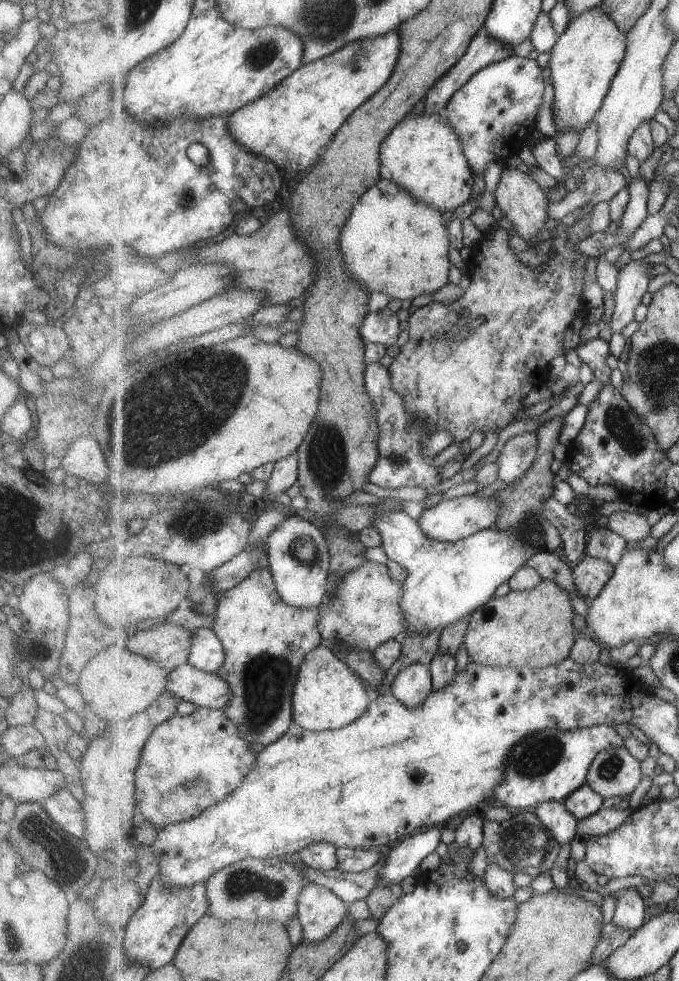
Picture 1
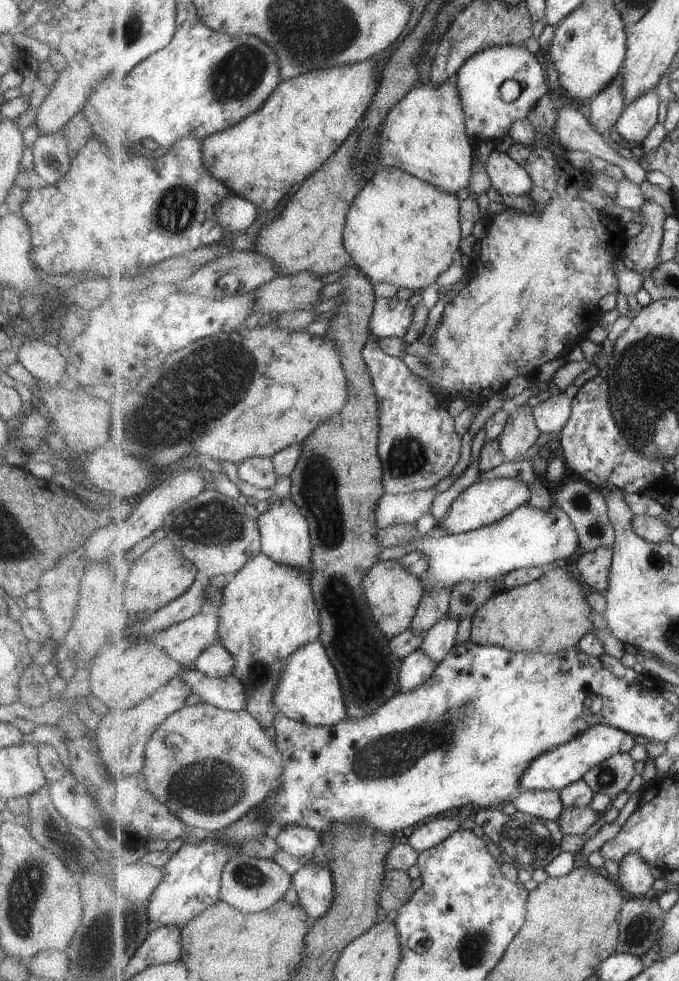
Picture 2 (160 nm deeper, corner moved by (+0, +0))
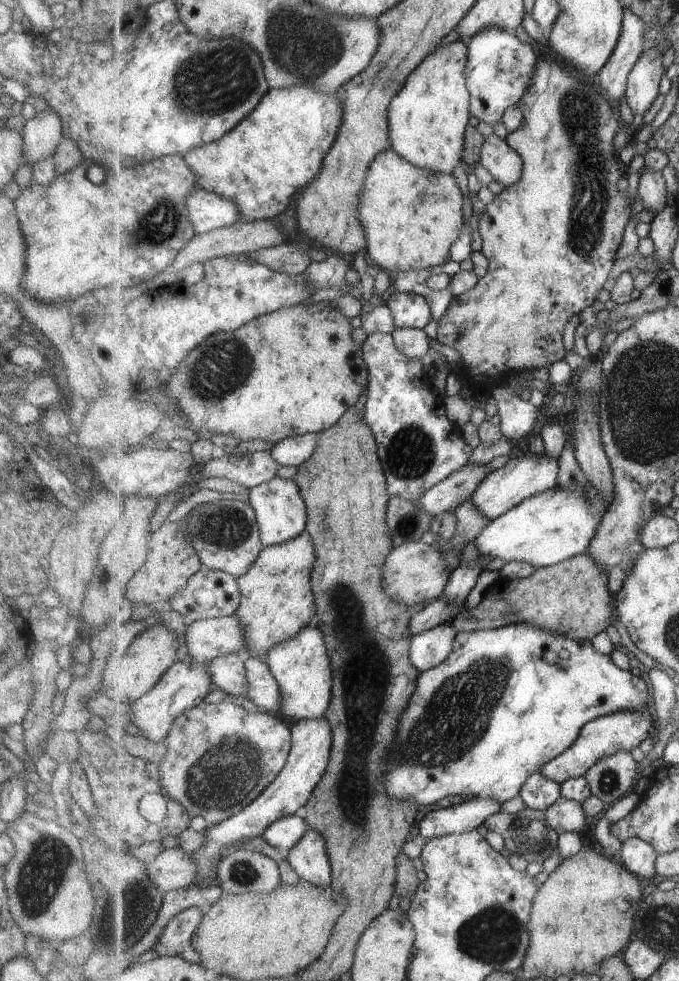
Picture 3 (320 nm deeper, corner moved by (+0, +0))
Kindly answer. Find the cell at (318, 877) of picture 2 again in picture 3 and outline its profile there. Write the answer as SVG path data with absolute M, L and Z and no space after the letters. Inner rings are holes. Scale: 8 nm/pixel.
M308 820L307 824L308 827L303 838L287 854L287 860L295 867L295 870L303 880L329 889L332 886L333 870L326 838L321 831L309 825Z

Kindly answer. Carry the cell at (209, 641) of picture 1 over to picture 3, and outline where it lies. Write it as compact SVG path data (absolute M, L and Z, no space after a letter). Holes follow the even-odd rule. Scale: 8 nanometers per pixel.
M231 653L227 656L216 658L209 662L210 671L214 678L214 683L217 686L219 692L224 691L227 695L242 696L247 698L248 684L250 683L248 677L248 654L243 653Z

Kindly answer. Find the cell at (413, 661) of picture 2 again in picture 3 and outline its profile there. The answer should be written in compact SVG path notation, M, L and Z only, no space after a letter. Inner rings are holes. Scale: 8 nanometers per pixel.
M443 623L413 636L410 659L415 668L422 673L445 662L454 649L458 634L453 623Z

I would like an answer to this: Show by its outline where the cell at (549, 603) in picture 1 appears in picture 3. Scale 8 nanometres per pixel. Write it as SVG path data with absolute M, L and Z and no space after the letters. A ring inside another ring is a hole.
M583 553L553 566L537 567L531 576L522 579L506 579L500 576L483 592L477 605L462 610L452 623L459 633L496 629L503 625L515 623L533 623L548 631L553 631L555 634L575 637L577 640L593 640L611 626L611 620L614 617L615 594L610 589L608 570L589 553Z

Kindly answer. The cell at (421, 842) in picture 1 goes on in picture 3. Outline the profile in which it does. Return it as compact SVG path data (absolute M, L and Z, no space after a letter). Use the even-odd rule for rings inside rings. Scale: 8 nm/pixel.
M475 797L444 809L427 813L419 823L419 833L425 838L444 837L477 830L493 815L501 812L501 801Z

